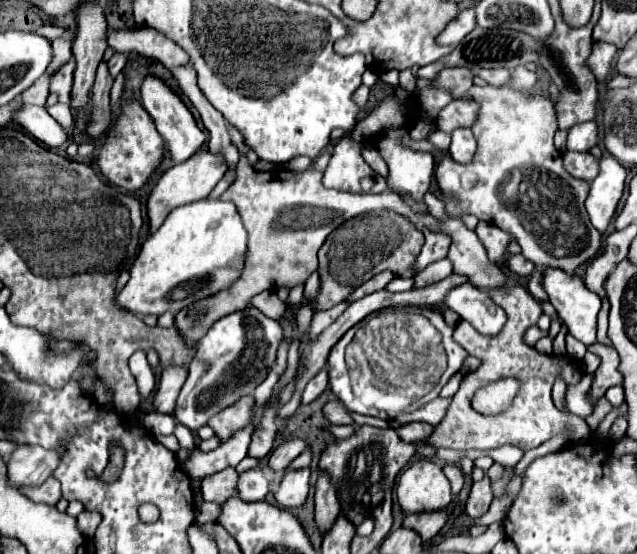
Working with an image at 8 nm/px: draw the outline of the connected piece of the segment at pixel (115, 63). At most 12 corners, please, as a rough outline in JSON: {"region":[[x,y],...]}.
{"region":[[114,54],[108,60],[110,76],[116,78],[116,74],[126,64],[126,54]]}

